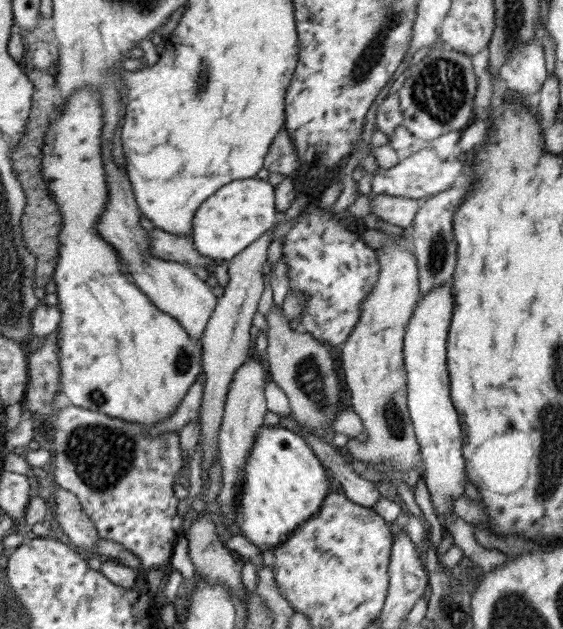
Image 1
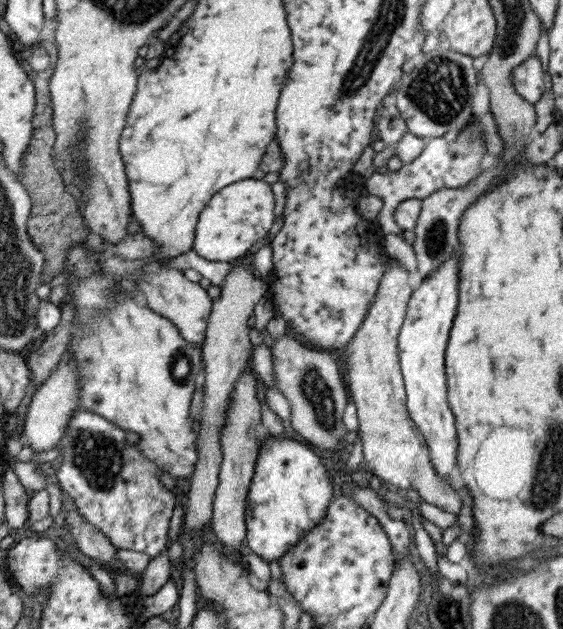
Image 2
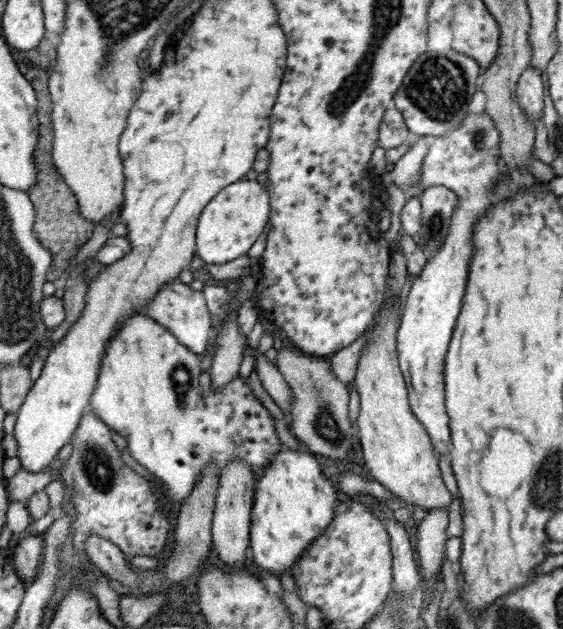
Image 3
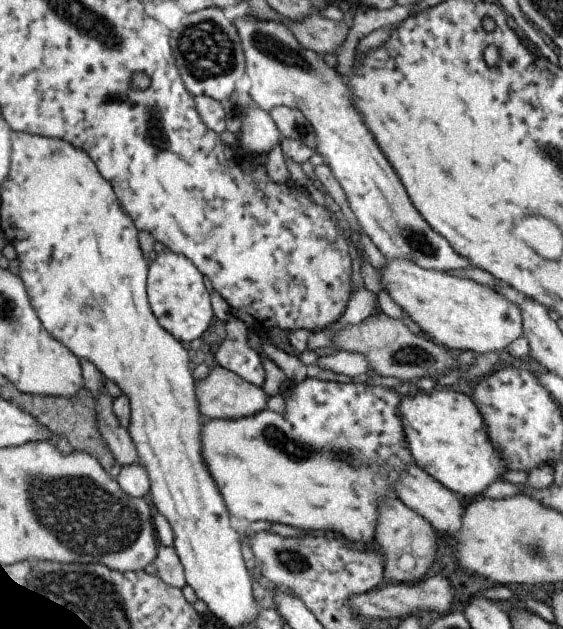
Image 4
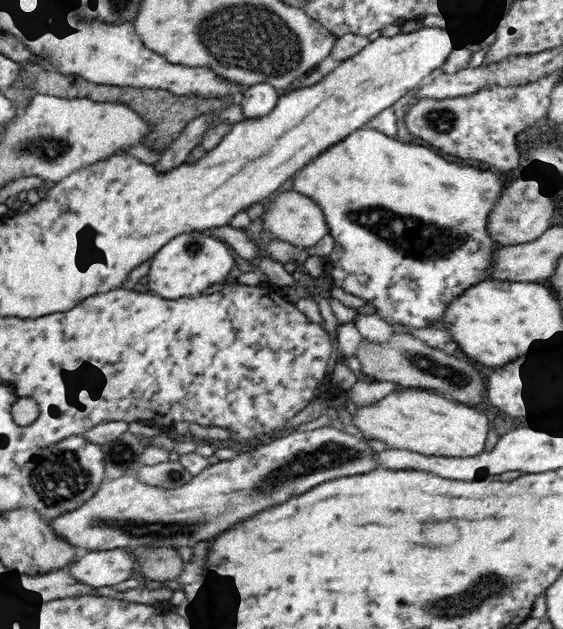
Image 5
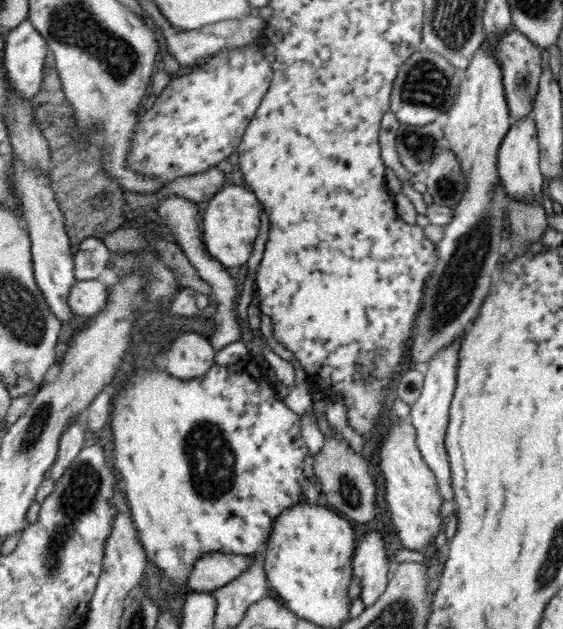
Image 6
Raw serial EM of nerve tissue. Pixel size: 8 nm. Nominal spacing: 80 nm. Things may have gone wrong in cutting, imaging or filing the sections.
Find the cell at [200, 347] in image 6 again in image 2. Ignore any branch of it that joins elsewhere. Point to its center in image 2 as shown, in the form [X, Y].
[168, 292]

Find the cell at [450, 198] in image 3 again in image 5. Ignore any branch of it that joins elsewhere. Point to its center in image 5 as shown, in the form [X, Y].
[167, 474]

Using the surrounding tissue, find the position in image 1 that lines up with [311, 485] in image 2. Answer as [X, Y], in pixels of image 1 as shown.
[311, 485]

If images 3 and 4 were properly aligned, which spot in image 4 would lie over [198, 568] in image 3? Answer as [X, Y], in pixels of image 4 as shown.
[423, 541]

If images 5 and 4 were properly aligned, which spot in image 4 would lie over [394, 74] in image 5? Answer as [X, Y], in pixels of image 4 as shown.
[227, 575]

